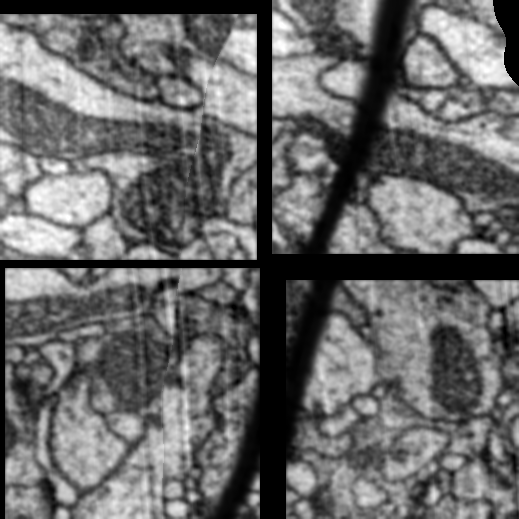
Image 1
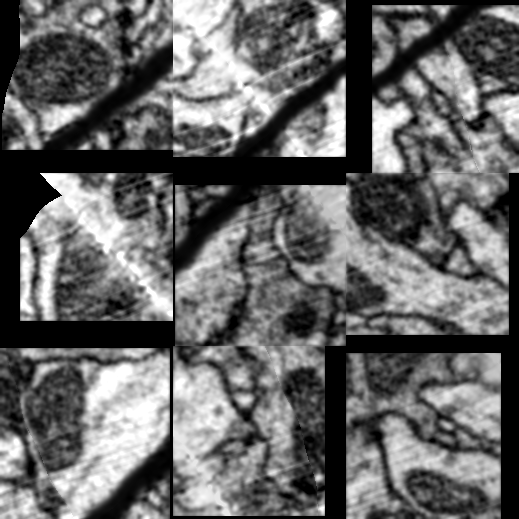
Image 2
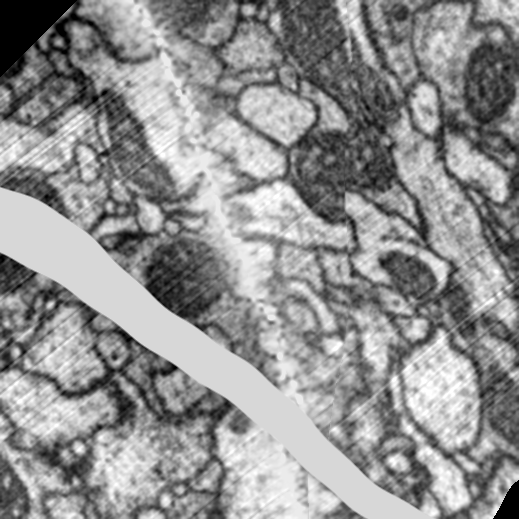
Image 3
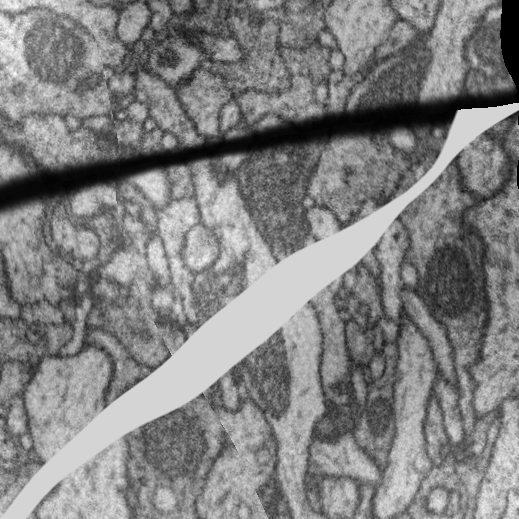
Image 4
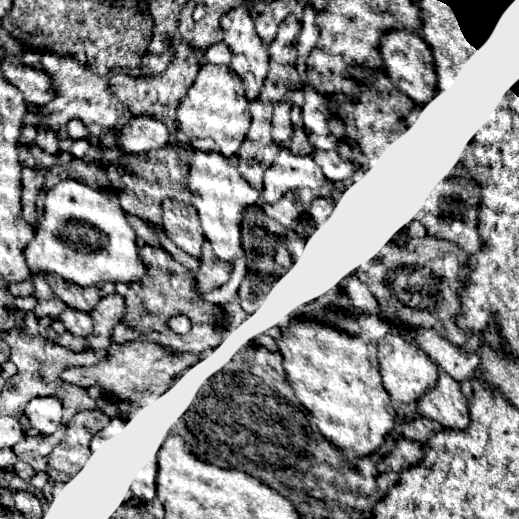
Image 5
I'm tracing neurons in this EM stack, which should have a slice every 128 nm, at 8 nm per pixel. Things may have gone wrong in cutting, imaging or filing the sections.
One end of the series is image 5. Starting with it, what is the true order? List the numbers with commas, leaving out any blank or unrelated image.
5, 4, 3, 1, 2

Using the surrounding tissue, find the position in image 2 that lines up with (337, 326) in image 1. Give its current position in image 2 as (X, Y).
(209, 389)

